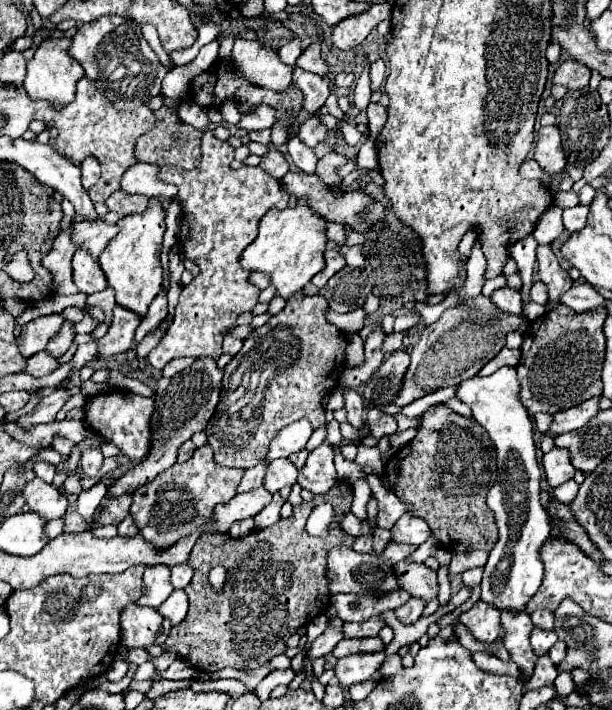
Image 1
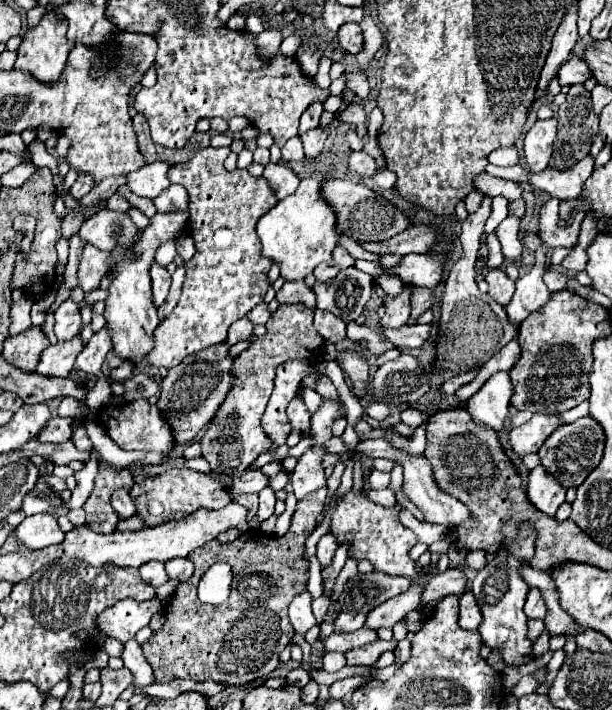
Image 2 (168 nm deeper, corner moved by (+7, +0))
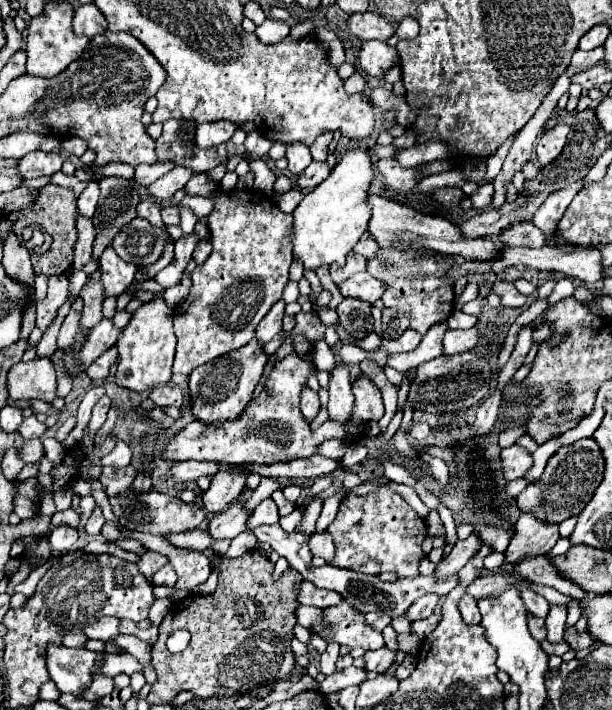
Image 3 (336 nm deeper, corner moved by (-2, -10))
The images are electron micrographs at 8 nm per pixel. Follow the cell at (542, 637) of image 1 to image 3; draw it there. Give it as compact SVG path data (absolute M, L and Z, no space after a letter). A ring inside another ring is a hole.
M529 613L527 623L529 623L529 631L531 631L533 639L543 641L543 639L545 639L545 621L543 621L541 617L535 617L535 615L531 615L531 613Z

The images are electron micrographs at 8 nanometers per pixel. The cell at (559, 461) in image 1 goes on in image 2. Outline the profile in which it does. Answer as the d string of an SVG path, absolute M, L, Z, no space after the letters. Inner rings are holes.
M542 465L530 471L526 493L528 499L546 515L554 515L560 503L566 499L564 485L560 485L560 481Z

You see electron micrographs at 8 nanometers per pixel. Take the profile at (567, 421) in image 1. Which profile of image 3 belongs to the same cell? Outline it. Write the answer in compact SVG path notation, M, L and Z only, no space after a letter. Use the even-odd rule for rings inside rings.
M511 445L507 449L501 449L501 471L507 481L523 477L531 469L531 465L533 459L521 445Z

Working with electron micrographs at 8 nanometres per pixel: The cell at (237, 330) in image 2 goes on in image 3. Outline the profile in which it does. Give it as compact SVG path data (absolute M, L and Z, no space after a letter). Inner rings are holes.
M279 299L279 301L273 305L273 309L261 319L261 323L259 323L259 327L257 327L255 339L261 339L263 343L269 343L277 333L283 331L283 327L281 327L283 317L285 317L285 301Z

